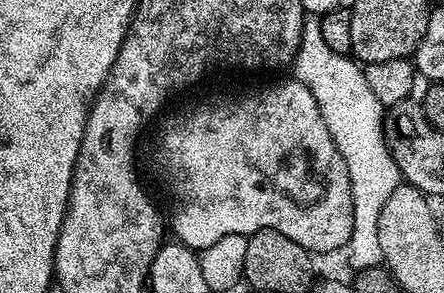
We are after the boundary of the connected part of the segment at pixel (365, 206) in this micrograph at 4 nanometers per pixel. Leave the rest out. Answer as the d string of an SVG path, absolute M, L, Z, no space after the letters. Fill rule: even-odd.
M307 21L303 30L302 47L298 50L298 57L292 63L293 70L293 77L304 83L308 92L312 92L312 96L316 96L316 102L328 124L328 128L332 132L334 142L337 143L338 150L341 151L348 164L350 179L354 188L354 232L348 243L353 269L359 270L380 266L384 259L378 225L380 224L382 209L400 185L398 159L394 157L388 145L388 134L384 129L384 108L380 104L380 100L376 100L376 92L372 92L372 88L368 88L365 69L353 57L340 52L332 52L332 48L326 43L326 36L322 32L321 21Z

